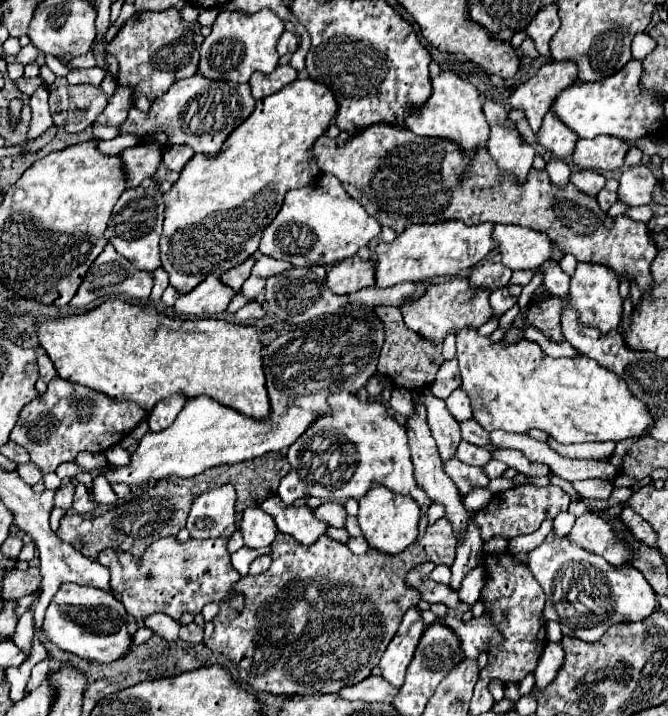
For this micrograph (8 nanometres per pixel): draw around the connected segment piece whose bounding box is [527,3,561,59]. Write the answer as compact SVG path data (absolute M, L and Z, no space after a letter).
M553 3L553 5L543 7L543 9L535 15L535 19L529 23L529 27L527 27L527 35L533 39L535 49L537 49L543 57L547 57L547 59L551 59L549 41L551 41L551 37L557 33L559 25L561 25L561 23L559 23L559 15L557 15L557 5Z

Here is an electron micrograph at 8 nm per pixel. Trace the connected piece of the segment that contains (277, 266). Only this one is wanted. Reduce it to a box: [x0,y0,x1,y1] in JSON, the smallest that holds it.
[253,255,293,277]

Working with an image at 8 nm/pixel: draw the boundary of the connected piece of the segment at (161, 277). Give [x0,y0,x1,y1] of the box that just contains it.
[151,267,169,303]

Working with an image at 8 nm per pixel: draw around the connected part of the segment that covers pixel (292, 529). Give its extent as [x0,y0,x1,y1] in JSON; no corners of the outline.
[261,495,331,545]

